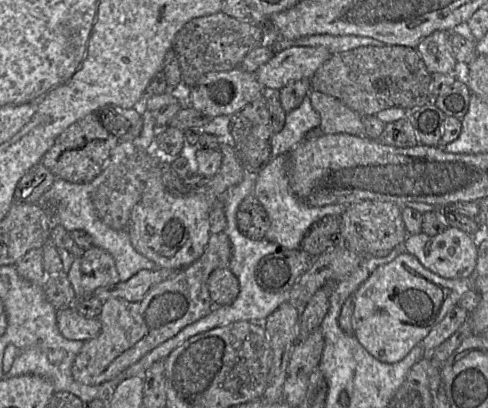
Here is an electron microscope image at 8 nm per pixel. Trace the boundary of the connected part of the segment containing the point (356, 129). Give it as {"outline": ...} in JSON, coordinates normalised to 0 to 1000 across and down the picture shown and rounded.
{"outline":[[[648,221],[635,223],[637,255],[656,279],[664,328],[750,333],[744,287],[693,243]]]}

